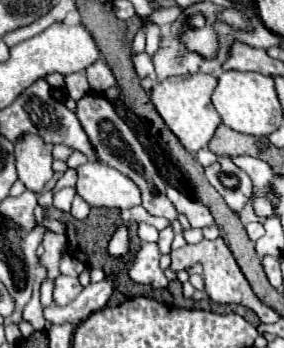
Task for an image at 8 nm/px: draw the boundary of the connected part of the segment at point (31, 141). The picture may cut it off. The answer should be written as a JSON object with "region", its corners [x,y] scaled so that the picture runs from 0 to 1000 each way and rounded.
{"region":[[[85,388],[56,411],[56,486],[63,514],[134,555],[183,509],[183,417],[155,411],[134,388]]]}

